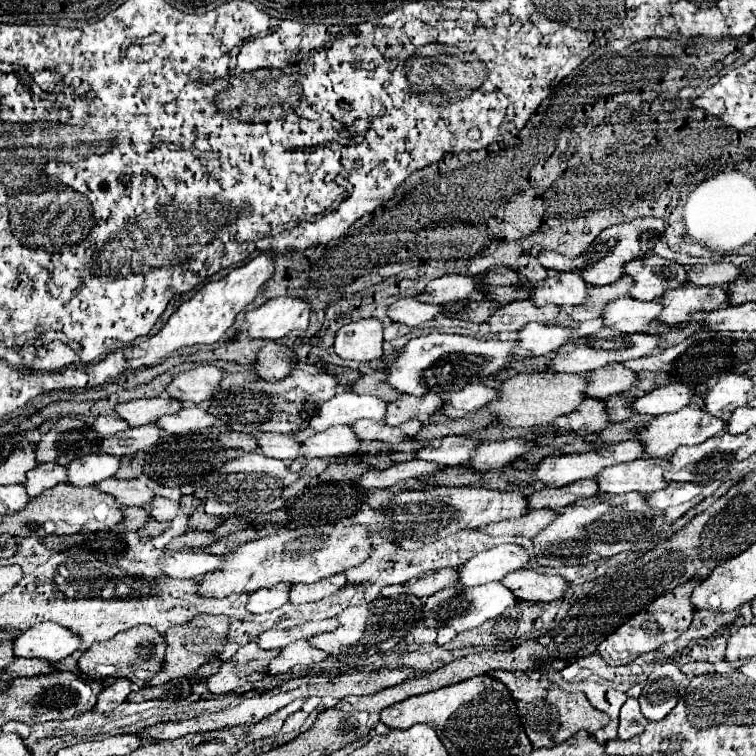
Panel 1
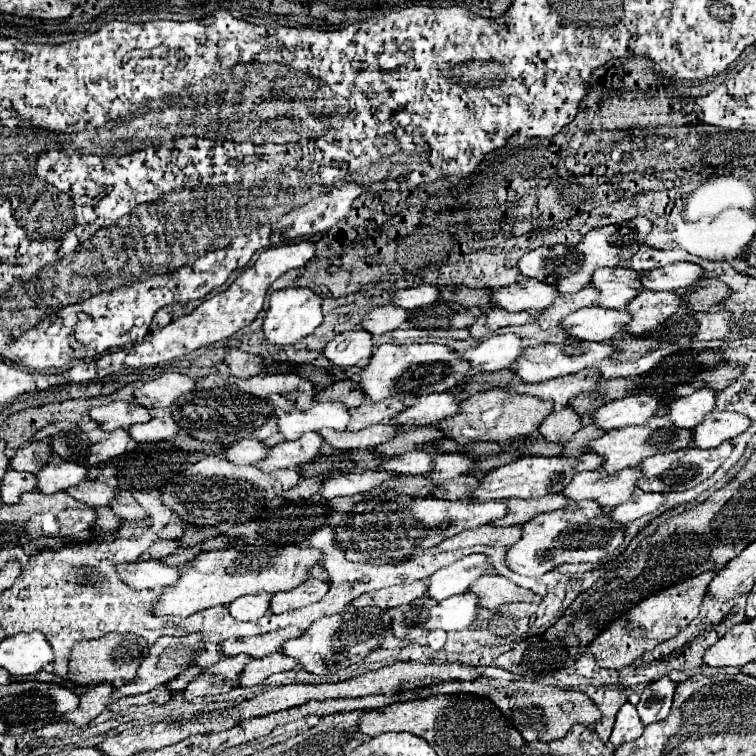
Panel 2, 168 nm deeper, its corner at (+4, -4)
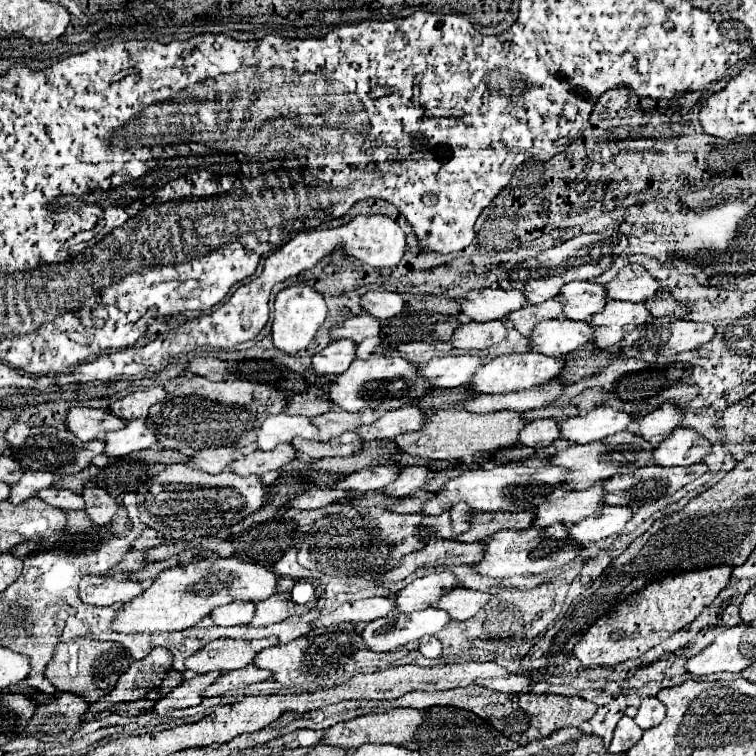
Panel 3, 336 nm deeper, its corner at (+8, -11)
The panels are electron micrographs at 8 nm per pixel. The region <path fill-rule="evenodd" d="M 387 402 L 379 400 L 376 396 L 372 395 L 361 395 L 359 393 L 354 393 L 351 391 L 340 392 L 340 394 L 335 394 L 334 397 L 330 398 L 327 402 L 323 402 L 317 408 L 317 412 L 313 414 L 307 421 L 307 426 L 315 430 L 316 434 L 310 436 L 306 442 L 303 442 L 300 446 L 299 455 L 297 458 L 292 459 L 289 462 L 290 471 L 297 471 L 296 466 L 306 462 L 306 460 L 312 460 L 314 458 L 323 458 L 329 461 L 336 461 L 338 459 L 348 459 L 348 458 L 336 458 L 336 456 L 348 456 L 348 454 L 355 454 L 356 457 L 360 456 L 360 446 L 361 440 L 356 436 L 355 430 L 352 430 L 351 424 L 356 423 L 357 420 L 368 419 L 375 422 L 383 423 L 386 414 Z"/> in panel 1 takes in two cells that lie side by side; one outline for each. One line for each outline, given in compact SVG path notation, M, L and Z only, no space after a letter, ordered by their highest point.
M340 392L318 406L317 412L308 419L307 426L315 432L323 432L331 426L351 425L361 419L383 423L386 408L387 402L376 396Z
M336 425L331 426L331 428L327 428L327 430L323 430L323 432L316 432L313 436L310 436L306 442L303 442L300 446L299 455L297 458L292 459L291 462L289 462L289 469L290 471L294 470L297 471L296 466L298 464L302 464L302 462L306 462L306 460L312 460L314 458L323 458L327 459L329 461L336 461L338 459L348 459L348 458L336 458L336 456L348 456L348 454L355 454L356 457L360 456L360 447L361 446L361 440L359 437L356 436L355 430L352 430L351 425Z

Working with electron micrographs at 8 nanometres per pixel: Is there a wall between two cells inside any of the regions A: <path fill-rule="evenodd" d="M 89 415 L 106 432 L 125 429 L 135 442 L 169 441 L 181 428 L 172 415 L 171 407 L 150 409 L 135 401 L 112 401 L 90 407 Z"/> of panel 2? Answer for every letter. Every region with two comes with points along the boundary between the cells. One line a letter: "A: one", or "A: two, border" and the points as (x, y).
A: two, border (154, 410), (151, 419), (133, 424), (127, 430)

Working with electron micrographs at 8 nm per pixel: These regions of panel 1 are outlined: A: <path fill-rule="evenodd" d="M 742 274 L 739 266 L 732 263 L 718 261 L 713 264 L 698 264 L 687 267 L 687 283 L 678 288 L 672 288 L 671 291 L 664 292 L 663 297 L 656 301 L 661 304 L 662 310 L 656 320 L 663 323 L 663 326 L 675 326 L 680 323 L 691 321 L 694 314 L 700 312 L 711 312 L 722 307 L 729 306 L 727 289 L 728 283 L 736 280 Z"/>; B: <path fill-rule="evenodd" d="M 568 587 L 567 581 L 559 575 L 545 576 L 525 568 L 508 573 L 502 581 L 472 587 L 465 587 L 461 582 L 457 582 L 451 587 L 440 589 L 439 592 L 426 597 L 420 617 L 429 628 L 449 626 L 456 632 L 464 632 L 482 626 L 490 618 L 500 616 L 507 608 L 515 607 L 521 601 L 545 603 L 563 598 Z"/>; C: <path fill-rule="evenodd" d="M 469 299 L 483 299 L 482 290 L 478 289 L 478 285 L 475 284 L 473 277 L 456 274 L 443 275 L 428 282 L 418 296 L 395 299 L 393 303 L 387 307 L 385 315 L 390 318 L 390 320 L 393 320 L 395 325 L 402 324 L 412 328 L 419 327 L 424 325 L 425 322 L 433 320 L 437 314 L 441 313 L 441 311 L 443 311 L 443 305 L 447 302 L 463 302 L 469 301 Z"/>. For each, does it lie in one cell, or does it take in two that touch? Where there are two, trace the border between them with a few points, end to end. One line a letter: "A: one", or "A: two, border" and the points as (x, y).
A: two, border (687, 283), (706, 285), (724, 287)
B: two, border (501, 581), (510, 590), (520, 601)
C: two, border (414, 297), (420, 301), (442, 305)

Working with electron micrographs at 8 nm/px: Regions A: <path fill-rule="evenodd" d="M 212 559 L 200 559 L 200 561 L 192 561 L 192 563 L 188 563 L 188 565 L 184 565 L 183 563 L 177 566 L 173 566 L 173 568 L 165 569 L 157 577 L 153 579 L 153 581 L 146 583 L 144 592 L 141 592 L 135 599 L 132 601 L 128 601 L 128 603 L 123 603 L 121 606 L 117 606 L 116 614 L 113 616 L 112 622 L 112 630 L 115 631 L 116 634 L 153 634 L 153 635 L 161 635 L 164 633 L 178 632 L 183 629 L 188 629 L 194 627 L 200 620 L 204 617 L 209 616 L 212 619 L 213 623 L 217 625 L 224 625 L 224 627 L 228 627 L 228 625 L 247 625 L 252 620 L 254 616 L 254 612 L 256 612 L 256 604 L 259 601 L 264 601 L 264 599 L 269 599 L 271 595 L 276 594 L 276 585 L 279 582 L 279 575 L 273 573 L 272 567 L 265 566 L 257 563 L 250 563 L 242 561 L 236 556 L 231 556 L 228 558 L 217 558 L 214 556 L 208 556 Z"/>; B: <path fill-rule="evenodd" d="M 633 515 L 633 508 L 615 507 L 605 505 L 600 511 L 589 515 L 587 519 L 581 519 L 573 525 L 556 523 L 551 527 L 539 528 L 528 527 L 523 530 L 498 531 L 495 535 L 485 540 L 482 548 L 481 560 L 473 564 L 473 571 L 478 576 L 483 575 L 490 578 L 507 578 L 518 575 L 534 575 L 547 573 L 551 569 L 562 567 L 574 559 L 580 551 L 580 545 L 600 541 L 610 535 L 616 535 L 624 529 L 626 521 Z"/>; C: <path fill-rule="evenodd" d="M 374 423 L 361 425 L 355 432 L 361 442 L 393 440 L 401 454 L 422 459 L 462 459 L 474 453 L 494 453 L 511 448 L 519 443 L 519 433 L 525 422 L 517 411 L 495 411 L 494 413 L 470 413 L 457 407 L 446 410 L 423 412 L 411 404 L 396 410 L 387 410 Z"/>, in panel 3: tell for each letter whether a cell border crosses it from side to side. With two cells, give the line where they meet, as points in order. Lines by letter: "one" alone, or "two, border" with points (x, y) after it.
A: two, border (255, 604), (250, 600), (236, 599), (232, 602), (216, 606), (209, 615)
B: two, border (566, 527), (565, 535), (579, 546)
C: two, border (424, 413), (423, 423), (417, 430), (399, 434), (392, 439)

